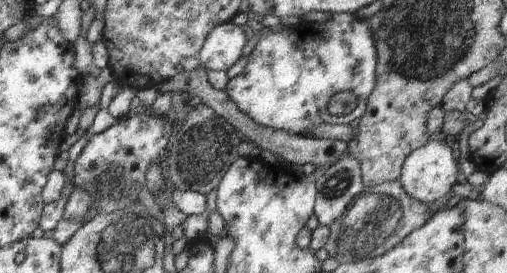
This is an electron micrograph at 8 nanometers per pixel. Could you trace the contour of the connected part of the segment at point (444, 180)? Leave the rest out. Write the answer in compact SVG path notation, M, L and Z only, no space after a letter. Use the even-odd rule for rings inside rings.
M433 140L407 155L398 180L412 199L417 199L425 204L432 204L452 189L452 186L458 180L458 169L458 159L452 155L449 143Z

